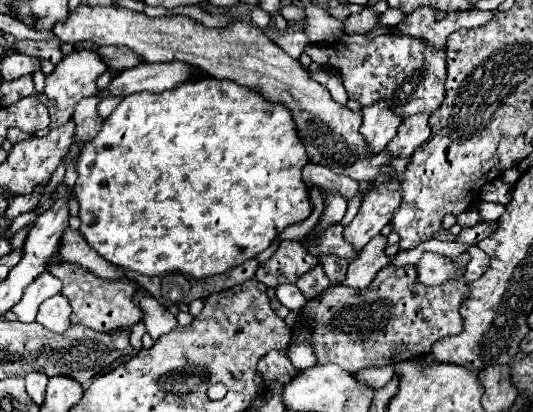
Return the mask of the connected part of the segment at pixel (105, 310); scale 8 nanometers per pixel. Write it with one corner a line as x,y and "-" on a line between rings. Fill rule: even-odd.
53,263
47,271
51,275
55,275
57,279
61,279
61,283
63,283
61,293
69,299
69,303
73,307
71,323
79,323
79,325
91,327
101,333
111,333
115,329
129,329
143,317
141,309
131,301
131,297
135,293
135,285
129,281
111,283
111,281
99,279
99,277
91,275
91,271
71,265
71,263

